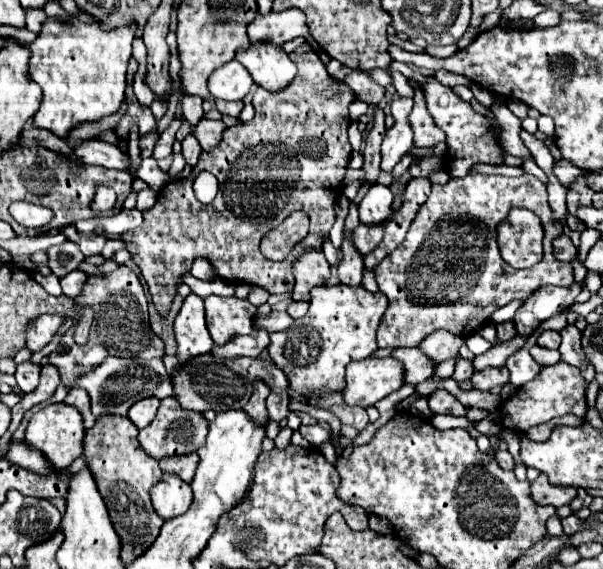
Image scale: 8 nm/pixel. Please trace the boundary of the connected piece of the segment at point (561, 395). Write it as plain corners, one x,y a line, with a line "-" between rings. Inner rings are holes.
558,362
554,366
544,366
534,380
526,382
526,386
520,386
512,398
502,402
500,420
504,422
504,426
520,426
520,430
526,432
532,426
544,424
548,420
552,420
556,416
564,416
564,414
576,414
576,416
584,418
584,414
586,414
584,388
586,388
586,382
580,376
580,370
576,366
570,366
566,362

